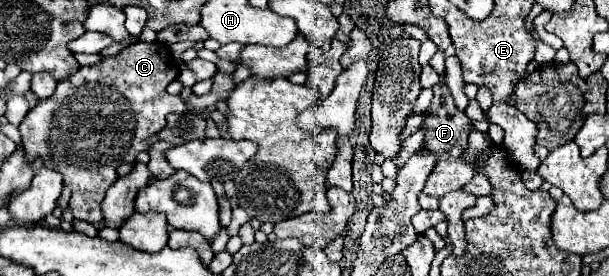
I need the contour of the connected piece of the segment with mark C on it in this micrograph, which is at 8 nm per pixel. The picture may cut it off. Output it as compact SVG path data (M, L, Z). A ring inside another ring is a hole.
M160 41L154 43L134 43L122 49L114 57L106 57L92 67L80 67L76 73L68 77L68 81L60 81L52 99L42 99L34 109L28 111L20 125L22 147L26 161L42 159L44 167L62 173L64 183L72 189L70 211L74 219L82 219L88 223L102 223L102 201L106 197L108 187L118 179L116 167L122 163L134 163L140 151L148 151L148 139L166 127L168 113L190 113L190 107L182 101L180 95L166 93L170 81L178 77L178 65L174 65L168 57L168 47Z

